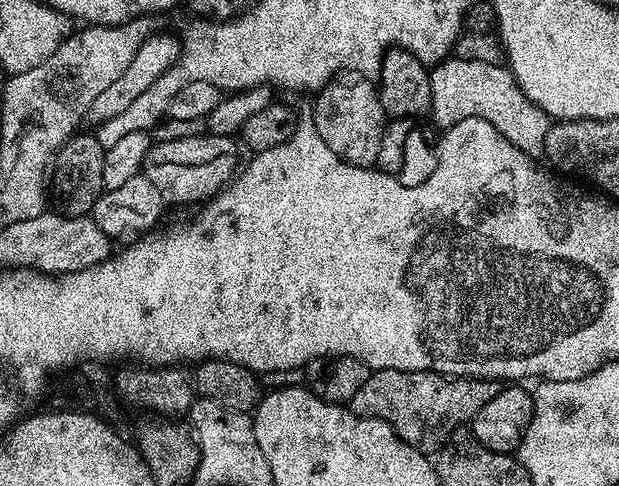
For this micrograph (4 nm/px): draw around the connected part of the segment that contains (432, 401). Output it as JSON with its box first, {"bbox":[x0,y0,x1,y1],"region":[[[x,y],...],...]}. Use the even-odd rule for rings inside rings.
{"bbox":[349,369,500,446],"region":[[[377,369],[372,372],[365,387],[361,387],[357,395],[353,395],[349,408],[359,417],[375,417],[378,421],[385,422],[390,425],[396,437],[418,446],[419,440],[442,421],[470,422],[481,411],[481,407],[485,407],[485,403],[489,403],[489,399],[493,399],[493,395],[497,395],[499,391],[500,386],[491,379],[452,377],[426,371]]]}

